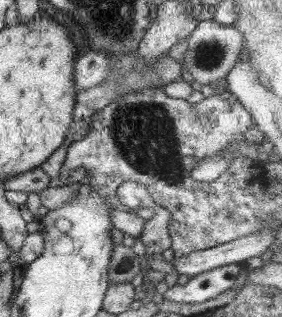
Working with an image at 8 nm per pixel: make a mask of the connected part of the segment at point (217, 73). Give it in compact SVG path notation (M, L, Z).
M212 19L199 22L187 40L188 49L184 52L184 65L188 67L188 72L192 74L195 82L201 86L216 85L218 80L227 76L244 54L244 36L235 27L218 24Z

